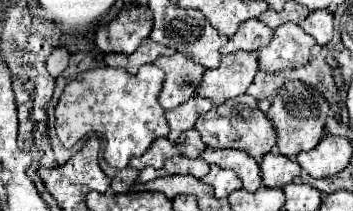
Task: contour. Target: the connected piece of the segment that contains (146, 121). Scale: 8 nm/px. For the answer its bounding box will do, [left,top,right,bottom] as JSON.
[56,65,168,167]

